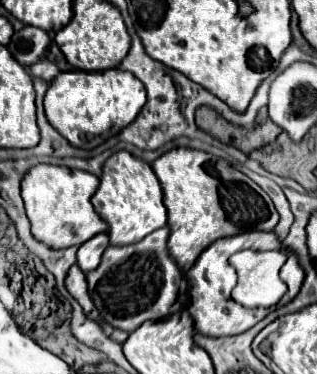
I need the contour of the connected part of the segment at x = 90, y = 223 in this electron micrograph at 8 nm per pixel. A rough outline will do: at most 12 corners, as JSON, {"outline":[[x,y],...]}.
{"outline":[[51,164],[21,182],[33,238],[81,246],[107,224],[99,178]]}

